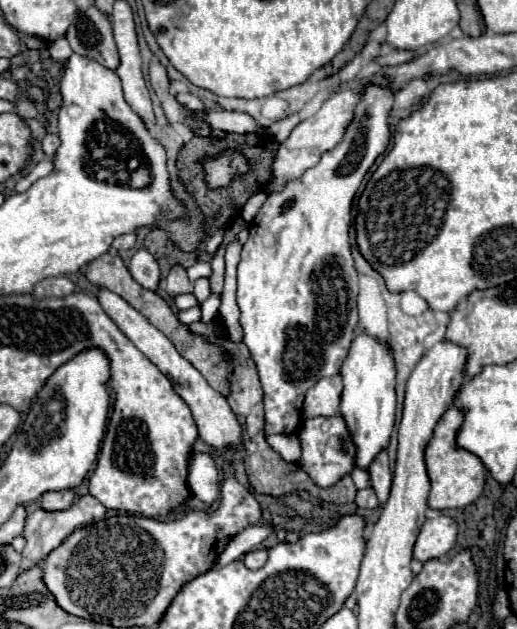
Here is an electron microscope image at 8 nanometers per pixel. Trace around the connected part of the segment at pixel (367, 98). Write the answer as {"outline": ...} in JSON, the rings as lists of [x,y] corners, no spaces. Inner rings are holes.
{"outline":[[[369,83],[363,87],[361,91],[361,99],[355,107],[355,115],[353,115],[353,121],[349,123],[349,127],[345,129],[345,135],[341,139],[341,143],[329,151],[325,151],[325,155],[321,155],[321,161],[307,169],[297,181],[291,181],[285,185],[283,191],[279,193],[271,193],[267,197],[267,201],[263,203],[263,207],[259,209],[257,217],[251,221],[249,225],[249,239],[247,243],[243,245],[241,249],[241,261],[239,261],[239,267],[237,267],[237,305],[241,309],[241,327],[243,327],[243,343],[249,347],[251,351],[251,357],[255,359],[255,365],[257,365],[257,373],[259,373],[259,379],[261,379],[261,385],[263,385],[263,391],[265,391],[265,435],[277,435],[277,433],[283,433],[283,435],[295,435],[299,431],[299,425],[303,421],[303,415],[301,415],[301,407],[303,407],[303,399],[305,399],[305,393],[309,387],[313,387],[319,379],[323,377],[329,377],[329,375],[335,375],[339,373],[339,367],[343,363],[343,359],[347,357],[347,351],[349,351],[349,345],[355,337],[355,327],[357,327],[357,293],[359,293],[359,273],[355,271],[355,265],[353,265],[353,255],[351,255],[351,243],[349,243],[349,227],[351,227],[351,205],[353,205],[353,197],[363,181],[363,177],[367,175],[367,171],[371,169],[371,165],[375,163],[375,159],[385,153],[387,145],[389,145],[389,137],[391,137],[391,131],[389,131],[389,111],[393,107],[393,101],[395,101],[395,93],[391,91],[391,85],[379,85],[379,83]]]}

